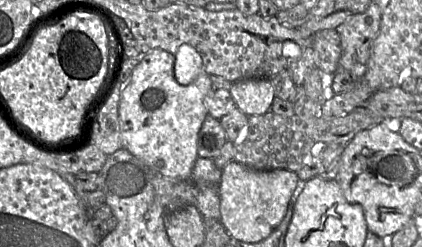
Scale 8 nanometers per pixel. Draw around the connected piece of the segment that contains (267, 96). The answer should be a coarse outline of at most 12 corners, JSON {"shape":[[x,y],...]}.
{"shape":[[269,78],[234,82],[229,92],[247,116],[267,113],[276,97]]}

